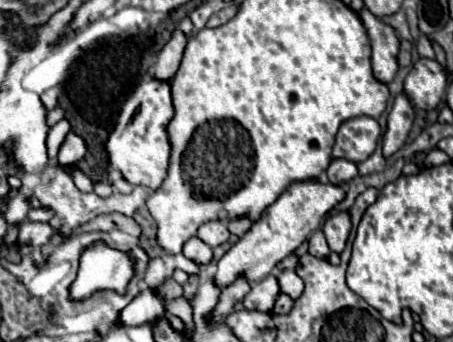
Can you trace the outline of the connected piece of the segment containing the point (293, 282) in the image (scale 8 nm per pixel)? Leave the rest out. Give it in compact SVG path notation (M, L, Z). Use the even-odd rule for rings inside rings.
M280 270L276 278L278 278L278 284L280 284L280 290L284 294L288 294L292 300L296 300L302 294L304 282L294 270Z

